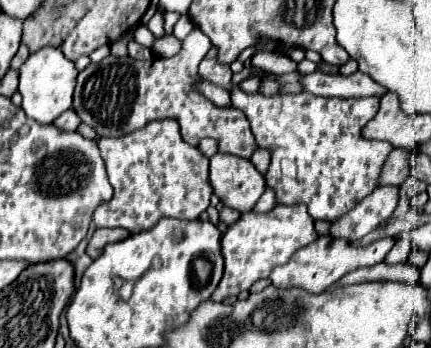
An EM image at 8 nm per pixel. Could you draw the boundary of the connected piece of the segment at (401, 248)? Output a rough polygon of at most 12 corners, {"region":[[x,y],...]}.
{"region":[[397,240],[387,254],[385,262],[406,262],[410,243]]}

